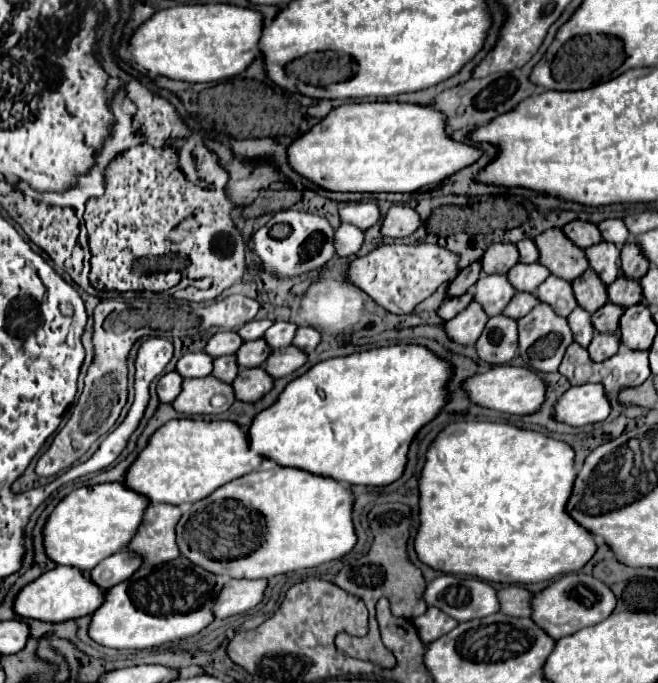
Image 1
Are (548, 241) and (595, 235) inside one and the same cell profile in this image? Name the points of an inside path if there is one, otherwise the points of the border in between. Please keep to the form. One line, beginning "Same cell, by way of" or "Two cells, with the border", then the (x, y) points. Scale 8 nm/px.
Two cells, with the border (562, 228), (564, 235), (567, 235), (568, 239), (571, 239), (572, 243), (576, 244), (576, 247), (581, 247), (585, 249)

